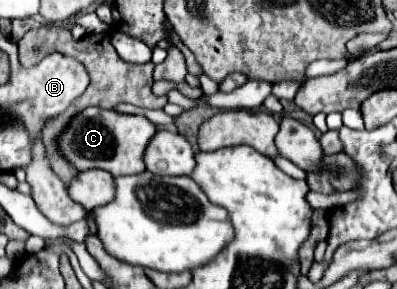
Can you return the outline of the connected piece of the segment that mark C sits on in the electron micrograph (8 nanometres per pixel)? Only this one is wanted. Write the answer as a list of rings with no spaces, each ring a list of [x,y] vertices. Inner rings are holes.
[[[87,107],[71,117],[71,121],[65,125],[63,133],[57,137],[57,149],[77,171],[103,169],[113,177],[133,175],[145,171],[143,149],[155,133],[157,127],[143,115],[123,115],[113,109]]]

